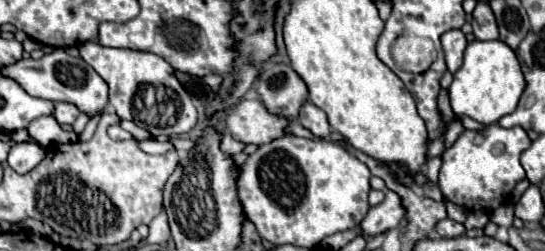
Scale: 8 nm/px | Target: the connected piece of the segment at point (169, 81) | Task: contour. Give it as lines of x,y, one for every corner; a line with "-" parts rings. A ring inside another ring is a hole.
93,41
81,43
79,51
81,51
83,61
87,65
91,65
101,75
101,79
109,85
109,105
115,109
115,113
121,119
129,119
153,135
181,135
195,127
197,109
193,105
193,99
181,87
181,83
175,77
173,67
163,57
159,57
155,53
133,51
133,49
101,47
-
147,85
151,85
155,89
165,89
165,95
169,99
153,99
151,107
143,105
143,97
139,97
139,93

